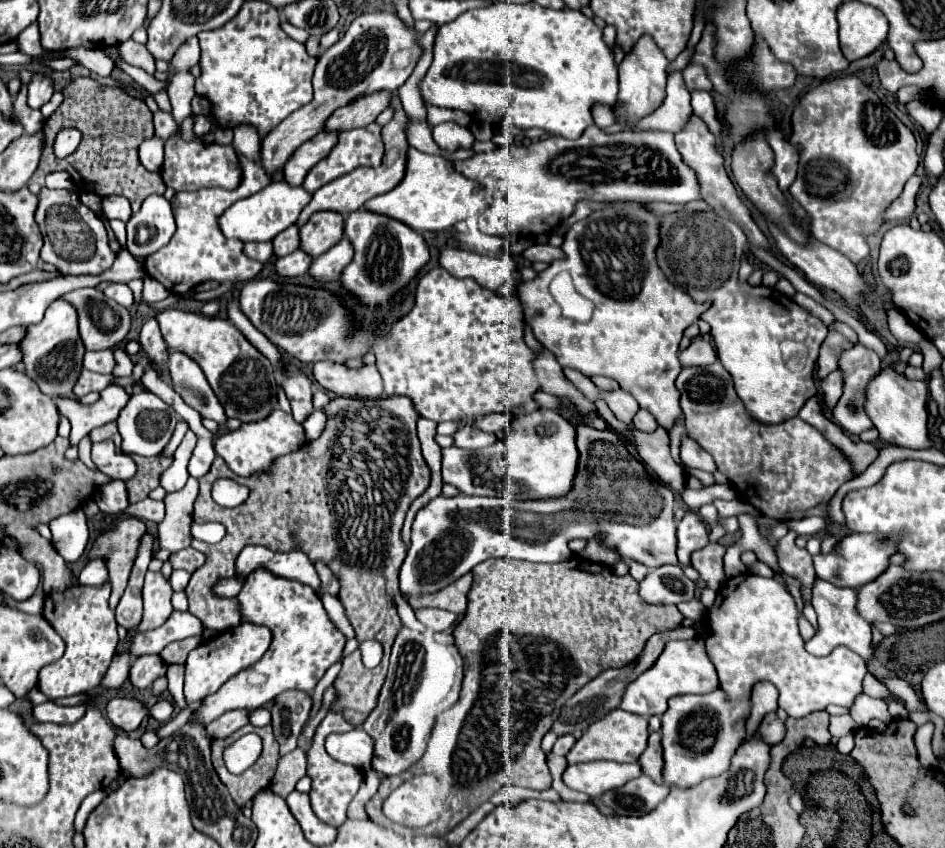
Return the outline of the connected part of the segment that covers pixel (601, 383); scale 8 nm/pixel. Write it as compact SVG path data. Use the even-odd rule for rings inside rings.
M592 376L590 380L592 380L600 390L604 390L604 392L610 392L610 390L618 390L618 388L620 388L616 380L610 380L610 378L606 378L606 376Z

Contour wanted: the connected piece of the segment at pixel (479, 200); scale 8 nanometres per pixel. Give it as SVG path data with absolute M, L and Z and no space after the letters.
M408 148L406 154L406 174L402 182L386 194L380 194L364 204L364 210L388 216L398 220L412 230L448 230L456 222L466 220L478 214L486 206L486 192L472 180L464 180L462 174L456 174L450 160L442 156L428 156L416 148Z

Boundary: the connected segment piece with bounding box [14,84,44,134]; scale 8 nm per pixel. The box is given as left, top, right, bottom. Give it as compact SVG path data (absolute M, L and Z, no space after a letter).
M22 84L20 92L14 100L14 112L16 112L16 116L20 116L20 122L26 130L26 134L36 134L36 132L42 130L44 116L42 116L42 112L28 108L28 104L26 104L26 86L24 84Z

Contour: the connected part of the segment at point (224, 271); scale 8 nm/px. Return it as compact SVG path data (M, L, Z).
M240 124L234 128L234 148L238 150L236 156L238 156L240 168L242 168L242 182L236 190L212 188L212 190L198 190L198 192L176 192L174 198L170 200L172 212L176 218L176 232L164 248L160 248L156 254L150 254L144 260L146 274L152 276L154 280L158 280L168 292L184 294L190 288L194 288L202 282L208 282L212 278L218 278L216 282L220 282L220 284L224 284L224 282L244 284L262 270L260 262L244 258L244 254L242 254L244 244L240 240L224 238L224 234L218 228L218 216L222 214L222 210L226 210L232 202L236 202L240 198L252 196L254 192L262 190L270 182L270 176L258 164L258 152L260 152L258 142L260 142L260 138L258 138L258 132L254 126Z

